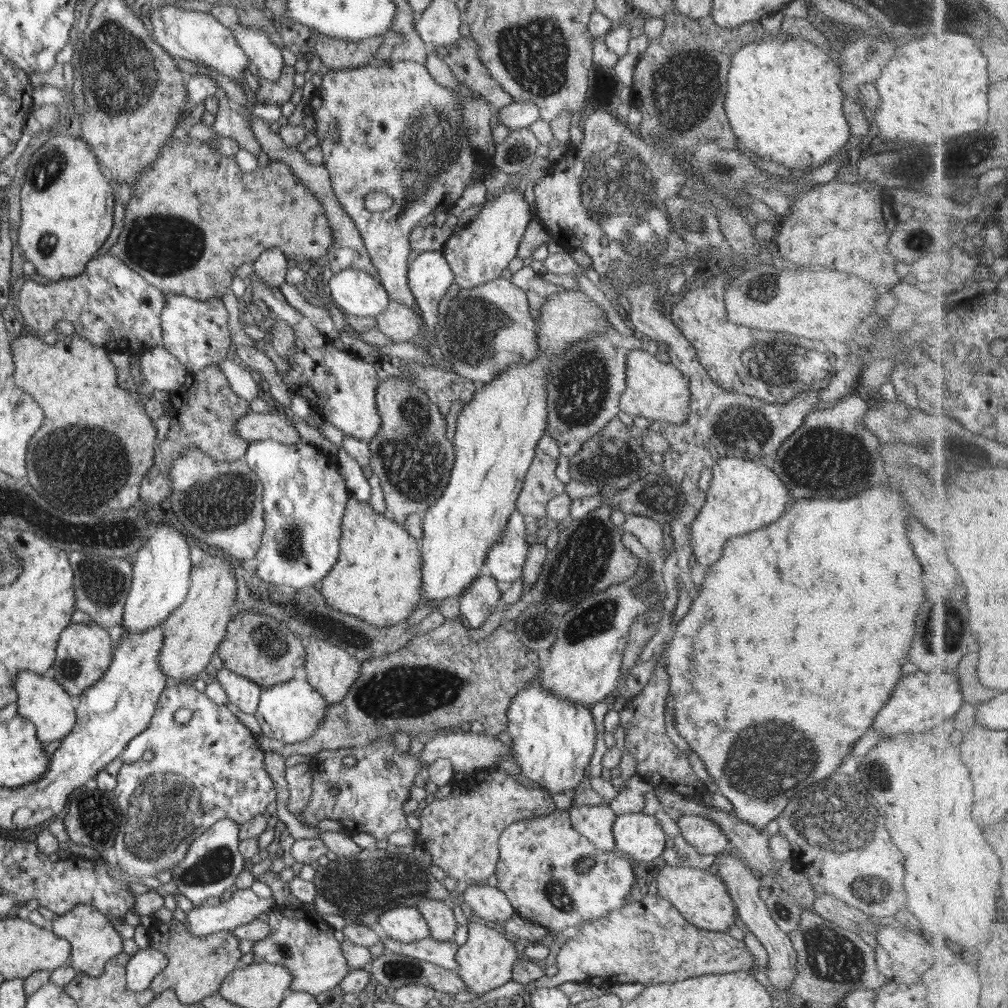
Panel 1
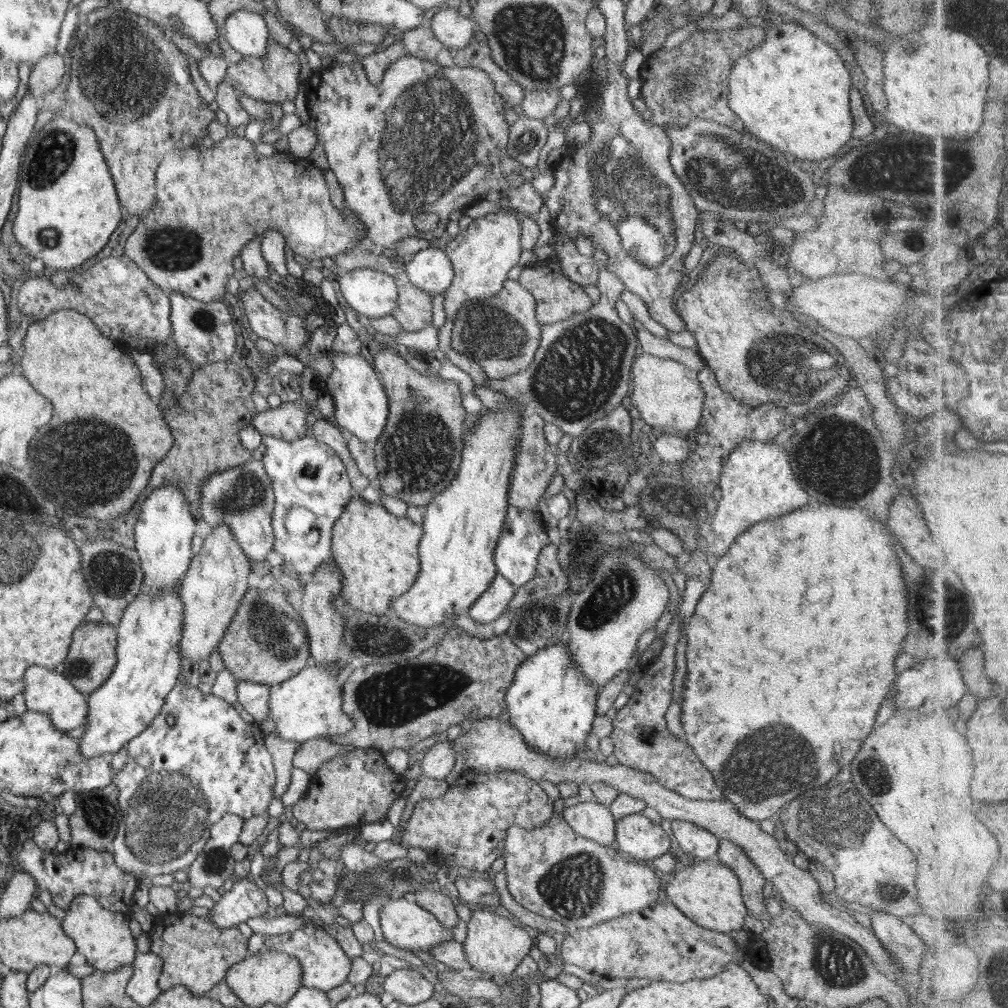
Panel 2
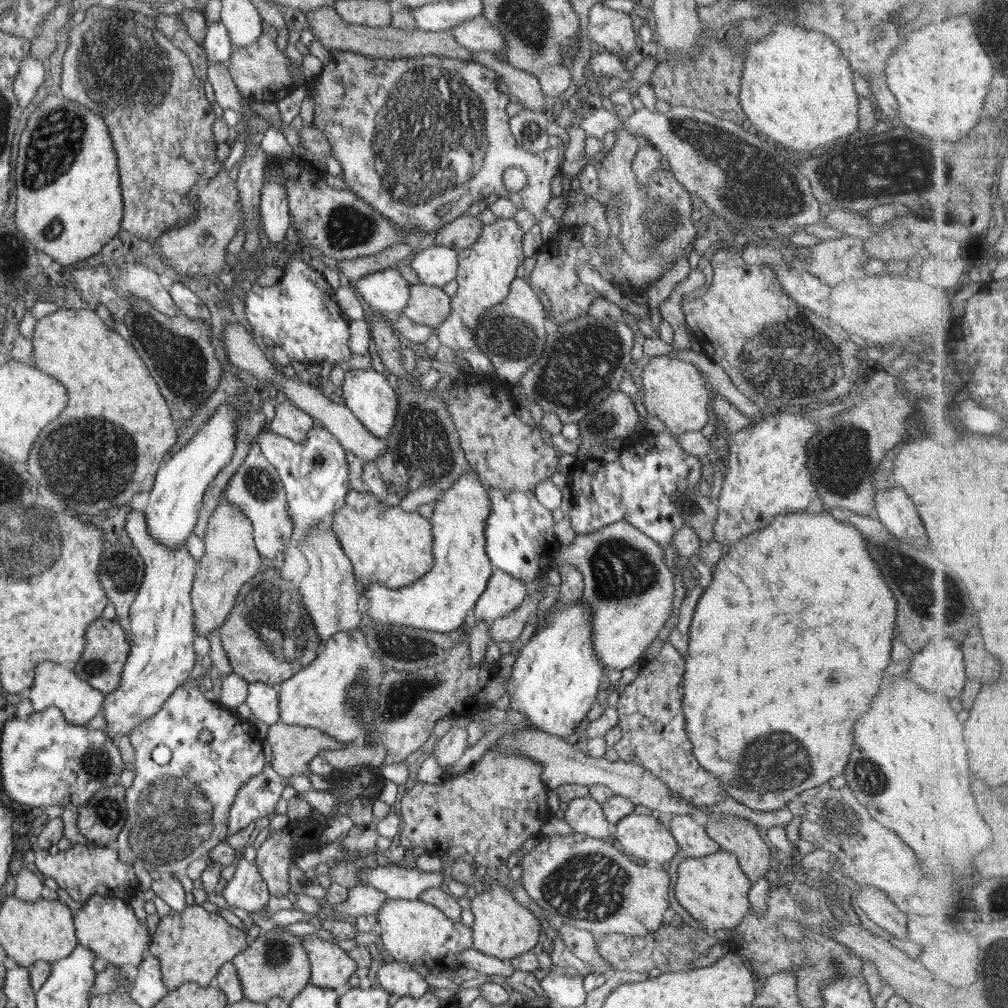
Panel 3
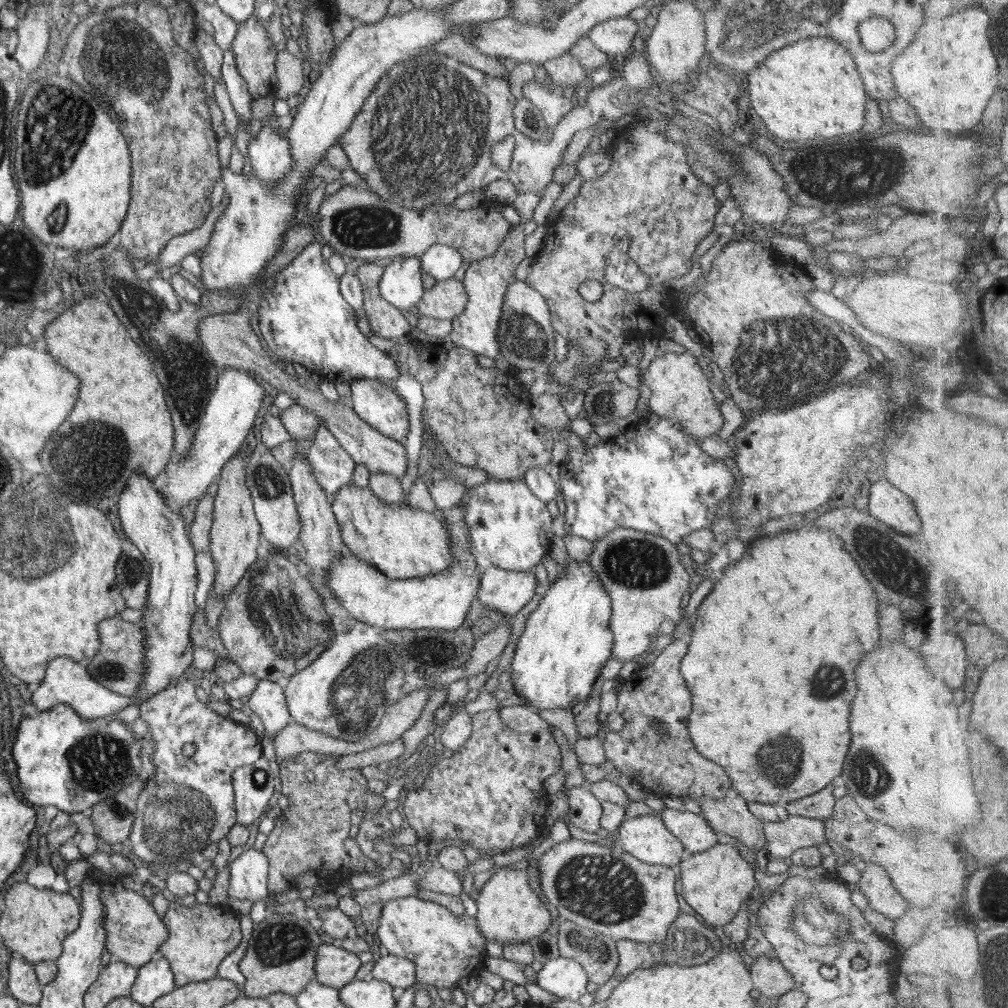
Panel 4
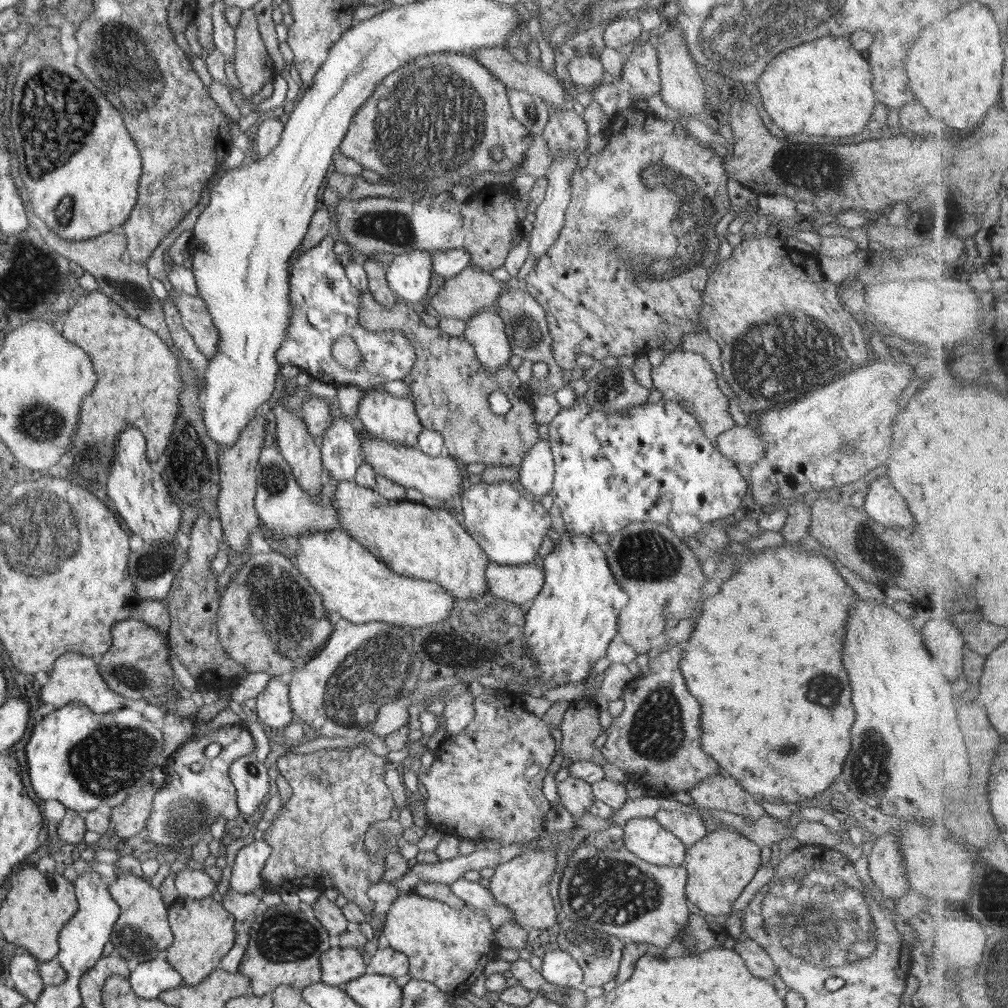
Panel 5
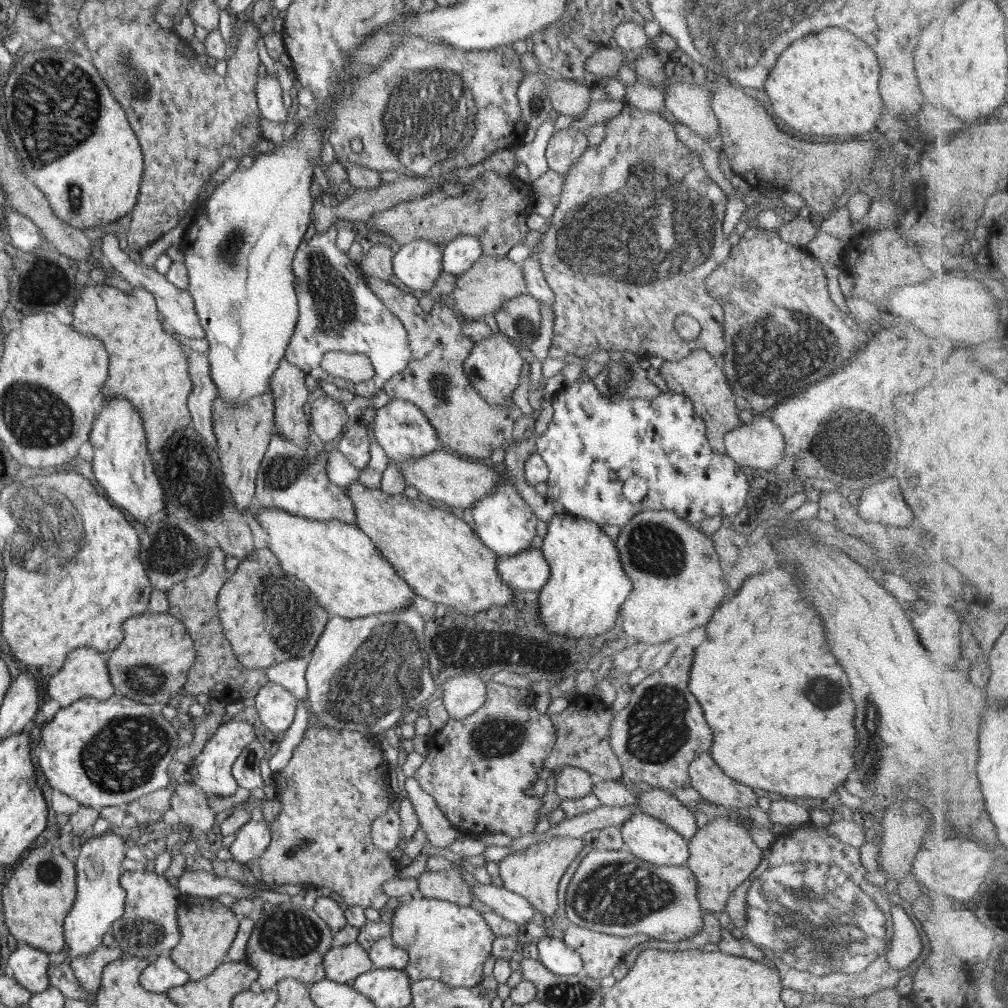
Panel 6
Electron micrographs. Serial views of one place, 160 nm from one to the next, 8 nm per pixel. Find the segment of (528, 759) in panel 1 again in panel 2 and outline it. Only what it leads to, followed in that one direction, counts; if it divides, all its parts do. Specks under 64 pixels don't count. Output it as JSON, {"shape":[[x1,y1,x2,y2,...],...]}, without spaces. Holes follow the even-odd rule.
{"shape":[[560,641,542,648,518,666,516,676,505,694,509,721,517,728,526,746,557,759,586,753,588,738,600,690,576,666,568,644]]}

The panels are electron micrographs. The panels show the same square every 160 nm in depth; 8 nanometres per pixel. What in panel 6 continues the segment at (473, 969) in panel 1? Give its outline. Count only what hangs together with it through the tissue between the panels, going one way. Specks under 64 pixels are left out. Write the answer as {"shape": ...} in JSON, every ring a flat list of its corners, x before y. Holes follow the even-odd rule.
{"shape":[[544,834,541,841,536,841,521,851,510,853,499,862,499,876,506,890,524,897,534,909,542,912,550,920,558,908,557,891,560,880,572,860,582,852,587,838,561,837]]}

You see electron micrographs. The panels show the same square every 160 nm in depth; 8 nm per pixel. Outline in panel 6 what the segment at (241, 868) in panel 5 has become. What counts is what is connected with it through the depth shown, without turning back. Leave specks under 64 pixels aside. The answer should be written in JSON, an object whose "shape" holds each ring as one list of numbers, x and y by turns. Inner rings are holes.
{"shape":[[263,817,262,820,250,818,226,844,234,856,233,859,247,866,251,860,256,860,268,848,270,841,270,823]]}

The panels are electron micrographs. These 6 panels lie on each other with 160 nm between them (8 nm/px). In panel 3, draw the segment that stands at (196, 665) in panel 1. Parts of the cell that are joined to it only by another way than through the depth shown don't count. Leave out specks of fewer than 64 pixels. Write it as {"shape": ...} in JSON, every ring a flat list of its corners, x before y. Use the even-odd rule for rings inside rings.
{"shape":[[222,499,212,513,203,538,205,553,197,563,190,602,194,612,195,636,208,638,226,622,226,617,236,604,240,589,260,571,261,554,256,548,253,524,250,519,232,503]]}

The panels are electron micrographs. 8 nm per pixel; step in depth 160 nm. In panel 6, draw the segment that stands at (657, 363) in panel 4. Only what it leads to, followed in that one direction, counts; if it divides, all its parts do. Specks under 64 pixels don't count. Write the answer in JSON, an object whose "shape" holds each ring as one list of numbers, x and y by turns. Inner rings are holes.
{"shape":[[694,350,679,361,664,361,659,372,669,390,685,394,692,402,694,411,704,419,710,448,714,452,726,453,724,435,738,428,742,422,738,417,739,410,735,402,735,386,730,384,723,367,716,364,714,356,708,354,707,350]]}

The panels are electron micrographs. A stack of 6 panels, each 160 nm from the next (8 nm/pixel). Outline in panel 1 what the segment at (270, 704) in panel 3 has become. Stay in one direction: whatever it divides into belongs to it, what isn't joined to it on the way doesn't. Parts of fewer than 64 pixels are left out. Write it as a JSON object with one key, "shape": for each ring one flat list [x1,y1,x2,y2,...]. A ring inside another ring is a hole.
{"shape":[[226,668,216,672,216,682,223,684,229,700,242,712,255,714,261,695,261,686,242,676,232,673]]}

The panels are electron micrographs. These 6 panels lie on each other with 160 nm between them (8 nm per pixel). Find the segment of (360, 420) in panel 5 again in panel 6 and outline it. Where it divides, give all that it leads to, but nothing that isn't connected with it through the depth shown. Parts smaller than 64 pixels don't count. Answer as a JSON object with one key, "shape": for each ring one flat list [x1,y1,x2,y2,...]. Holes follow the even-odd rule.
{"shape":[[395,399,386,406,375,410,376,418,370,426,374,432,372,434,373,440,384,449,390,462,414,460,438,450,439,436,432,423,418,406,404,400,399,402]]}

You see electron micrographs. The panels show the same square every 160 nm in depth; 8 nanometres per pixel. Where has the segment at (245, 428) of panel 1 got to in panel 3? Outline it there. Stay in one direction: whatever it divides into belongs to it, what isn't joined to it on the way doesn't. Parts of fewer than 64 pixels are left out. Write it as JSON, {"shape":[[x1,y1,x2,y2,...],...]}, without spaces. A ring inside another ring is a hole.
{"shape":[[283,398,275,402,275,408,274,419,266,429,294,442,303,442,314,426,313,417]]}

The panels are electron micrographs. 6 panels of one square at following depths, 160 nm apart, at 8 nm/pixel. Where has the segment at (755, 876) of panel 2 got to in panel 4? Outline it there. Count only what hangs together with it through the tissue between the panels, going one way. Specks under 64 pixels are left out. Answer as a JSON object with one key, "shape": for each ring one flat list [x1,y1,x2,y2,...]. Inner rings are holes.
{"shape":[[730,792,724,797,700,797,702,815,719,836,734,836,749,848,754,846,765,858,765,832,763,823,746,805,747,801,739,794]]}

